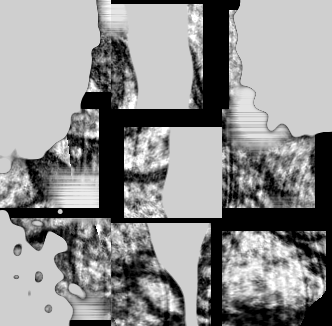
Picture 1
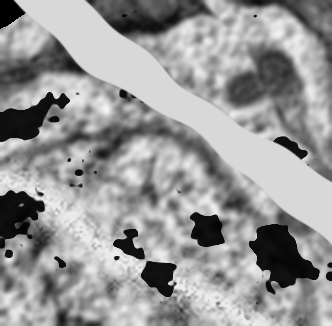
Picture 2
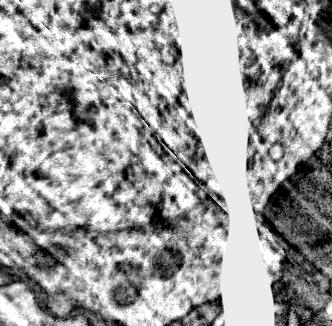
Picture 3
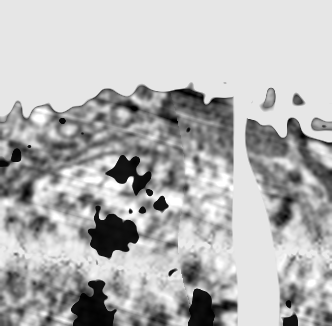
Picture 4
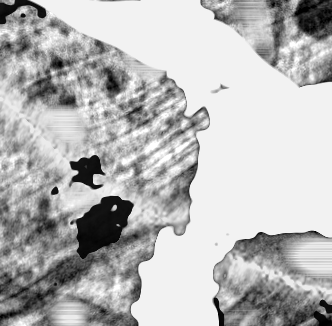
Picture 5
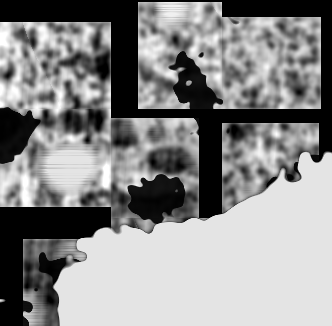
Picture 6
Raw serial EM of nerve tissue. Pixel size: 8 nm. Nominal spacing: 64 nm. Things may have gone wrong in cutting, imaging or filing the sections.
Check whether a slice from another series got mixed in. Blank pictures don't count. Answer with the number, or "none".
1

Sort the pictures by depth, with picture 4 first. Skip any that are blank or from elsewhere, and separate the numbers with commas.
4, 5, 3, 6, 2

